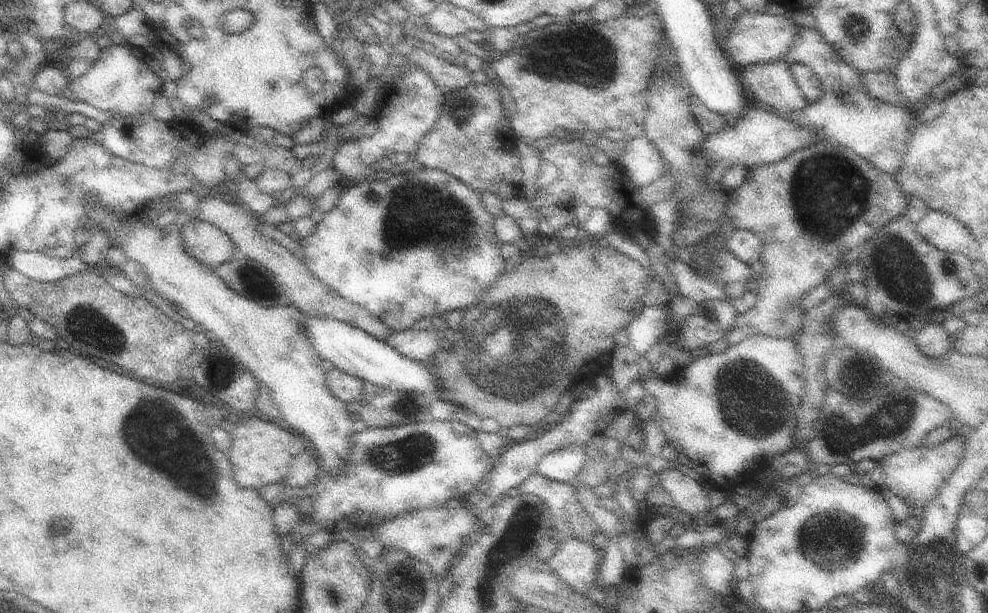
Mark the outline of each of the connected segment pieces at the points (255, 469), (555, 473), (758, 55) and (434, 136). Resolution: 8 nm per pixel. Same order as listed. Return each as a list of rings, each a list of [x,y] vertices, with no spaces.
[[[247,414],[239,418],[235,430],[231,432],[231,450],[229,450],[229,462],[233,466],[235,482],[249,490],[259,490],[267,484],[281,484],[287,474],[289,466],[295,460],[297,454],[301,454],[307,448],[305,440],[297,436],[295,432],[289,432],[283,426],[277,426],[275,422],[255,414]]]
[[[565,446],[555,452],[549,452],[537,468],[537,474],[561,482],[561,484],[571,484],[573,478],[581,472],[581,468],[587,462],[587,446]]]
[[[743,12],[735,18],[735,26],[729,32],[729,40],[723,46],[727,50],[727,56],[735,68],[745,70],[747,66],[763,64],[763,62],[777,62],[787,56],[787,50],[791,50],[791,44],[799,36],[799,26],[793,24],[789,14],[783,16],[771,16],[767,12]]]
[[[473,82],[445,96],[443,112],[429,136],[423,138],[415,156],[421,162],[421,168],[443,170],[477,194],[491,192],[503,202],[509,198],[523,198],[525,194],[515,142],[517,136],[511,130],[511,120],[505,114],[499,88],[495,84],[481,86]]]

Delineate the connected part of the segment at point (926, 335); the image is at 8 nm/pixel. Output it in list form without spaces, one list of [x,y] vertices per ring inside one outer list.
[[[925,322],[925,326],[917,332],[917,336],[913,336],[913,342],[927,358],[935,360],[941,360],[949,350],[953,350],[951,334],[947,334],[947,328],[941,324]]]

